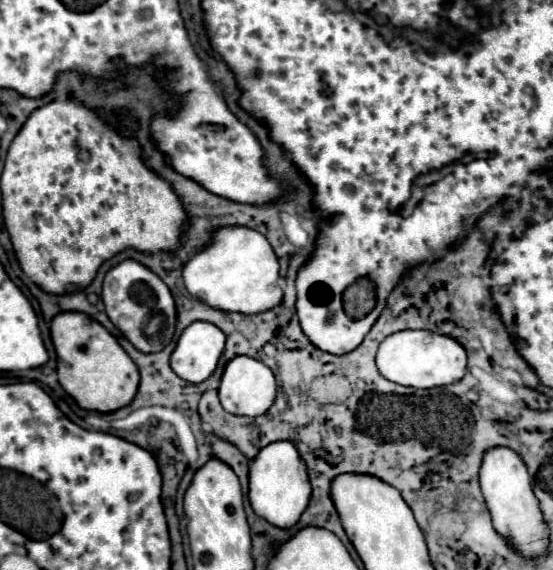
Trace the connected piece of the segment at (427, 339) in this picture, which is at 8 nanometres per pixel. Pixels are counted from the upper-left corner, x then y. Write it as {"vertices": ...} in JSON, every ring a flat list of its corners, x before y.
{"vertices":[[398,331,388,335,376,353,376,367,382,377,392,383,416,387,416,389,432,389,456,383,466,373,466,351,460,343,446,335,438,335,432,331]]}

